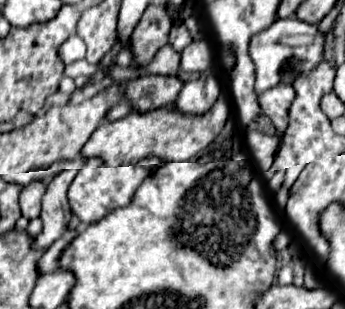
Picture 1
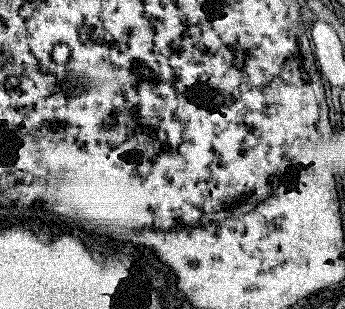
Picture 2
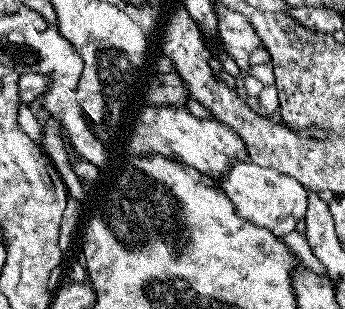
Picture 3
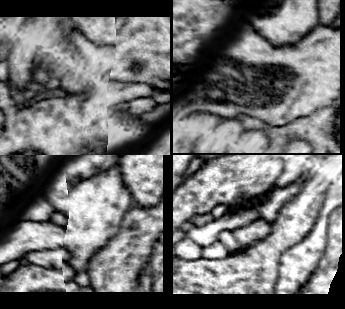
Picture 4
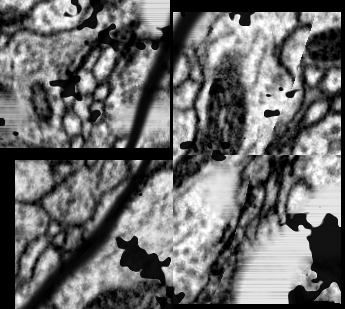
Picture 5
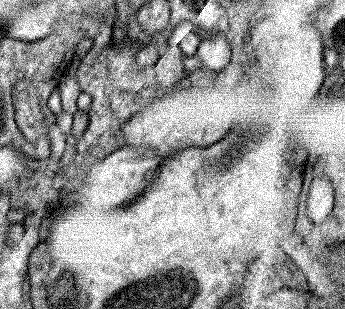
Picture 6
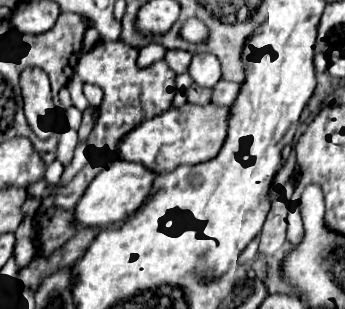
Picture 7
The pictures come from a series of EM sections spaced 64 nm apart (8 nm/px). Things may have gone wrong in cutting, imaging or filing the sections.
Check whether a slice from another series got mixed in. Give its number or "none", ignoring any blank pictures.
2

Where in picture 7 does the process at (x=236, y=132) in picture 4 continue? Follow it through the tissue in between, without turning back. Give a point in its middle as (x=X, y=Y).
(x=223, y=93)

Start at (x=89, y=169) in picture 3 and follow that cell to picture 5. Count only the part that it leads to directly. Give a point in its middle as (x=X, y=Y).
(x=258, y=172)

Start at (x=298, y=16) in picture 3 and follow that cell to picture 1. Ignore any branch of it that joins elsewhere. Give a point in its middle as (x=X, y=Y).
(x=29, y=3)

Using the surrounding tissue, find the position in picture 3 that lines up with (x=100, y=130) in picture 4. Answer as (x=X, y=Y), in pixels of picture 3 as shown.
(x=107, y=215)

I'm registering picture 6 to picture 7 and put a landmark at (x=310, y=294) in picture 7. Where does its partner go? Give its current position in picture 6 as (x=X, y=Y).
(x=319, y=286)

